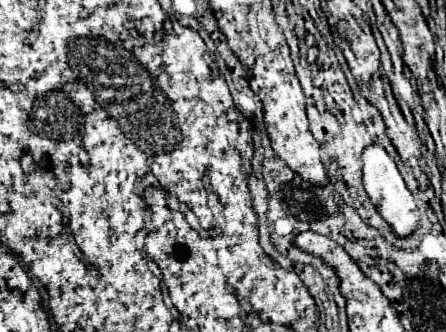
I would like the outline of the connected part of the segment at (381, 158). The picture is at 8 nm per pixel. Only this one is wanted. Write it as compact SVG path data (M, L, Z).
M368 146L362 154L362 162L364 162L364 188L372 204L376 206L380 216L388 222L394 236L408 238L420 224L420 210L416 208L412 192L406 188L404 178L400 176L396 162L388 156L388 152L382 146Z

